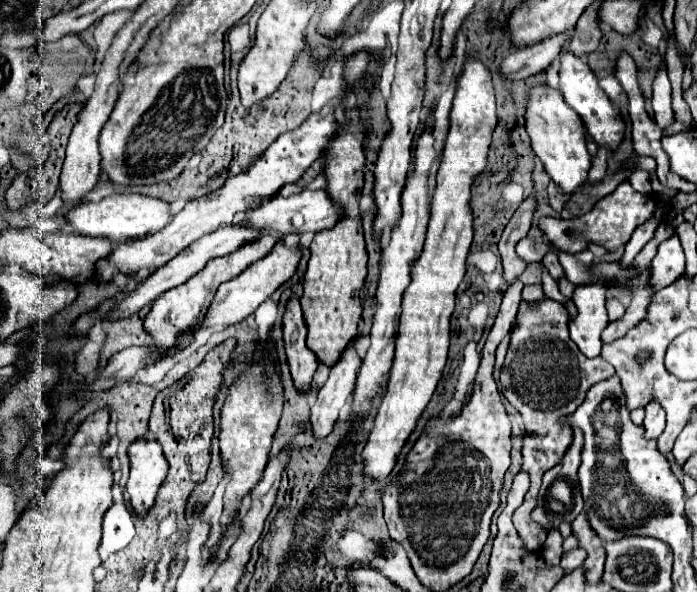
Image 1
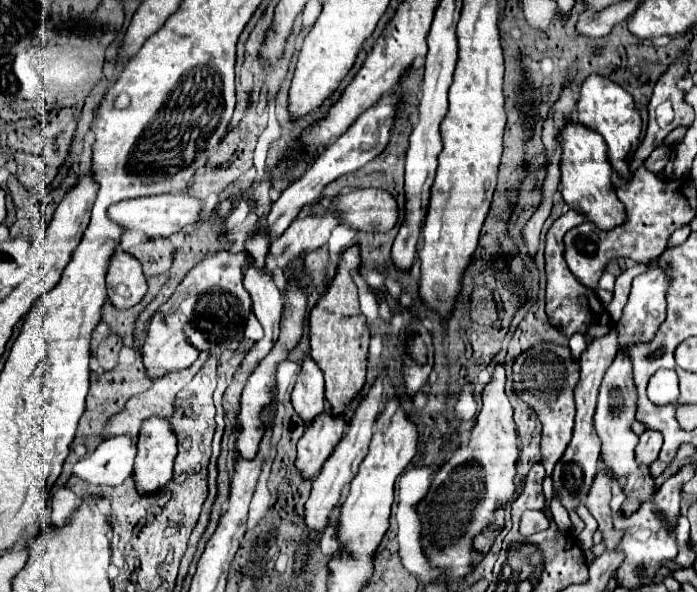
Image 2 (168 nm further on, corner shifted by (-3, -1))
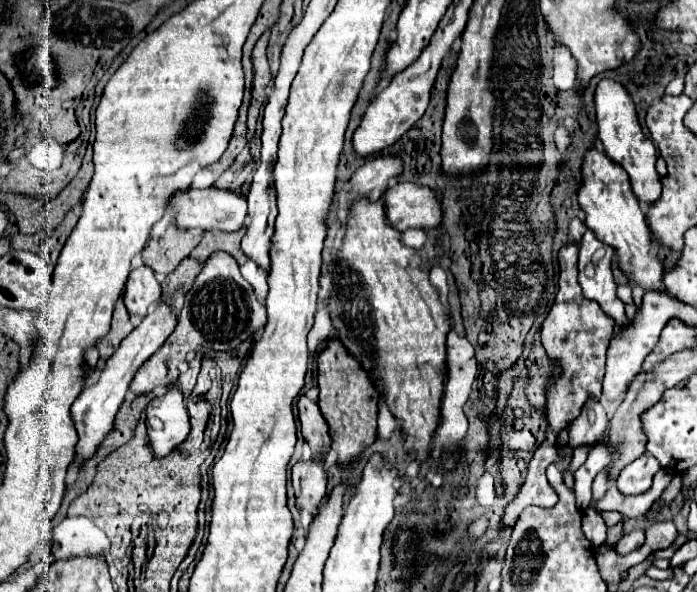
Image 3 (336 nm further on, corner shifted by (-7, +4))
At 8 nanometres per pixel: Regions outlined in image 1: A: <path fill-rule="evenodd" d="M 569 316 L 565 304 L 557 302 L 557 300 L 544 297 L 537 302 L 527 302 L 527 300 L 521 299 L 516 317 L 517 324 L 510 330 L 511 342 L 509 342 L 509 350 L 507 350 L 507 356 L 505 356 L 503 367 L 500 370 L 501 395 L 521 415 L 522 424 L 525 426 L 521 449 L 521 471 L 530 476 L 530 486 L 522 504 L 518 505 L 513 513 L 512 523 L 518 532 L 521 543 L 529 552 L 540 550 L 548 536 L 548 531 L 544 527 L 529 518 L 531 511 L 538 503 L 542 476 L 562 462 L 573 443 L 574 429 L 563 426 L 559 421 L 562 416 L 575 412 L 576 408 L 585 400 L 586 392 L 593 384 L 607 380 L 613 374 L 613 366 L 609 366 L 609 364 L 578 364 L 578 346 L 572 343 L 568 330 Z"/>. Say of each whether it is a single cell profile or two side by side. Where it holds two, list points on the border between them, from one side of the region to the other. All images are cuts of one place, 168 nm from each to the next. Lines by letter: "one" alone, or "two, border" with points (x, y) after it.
A: one

